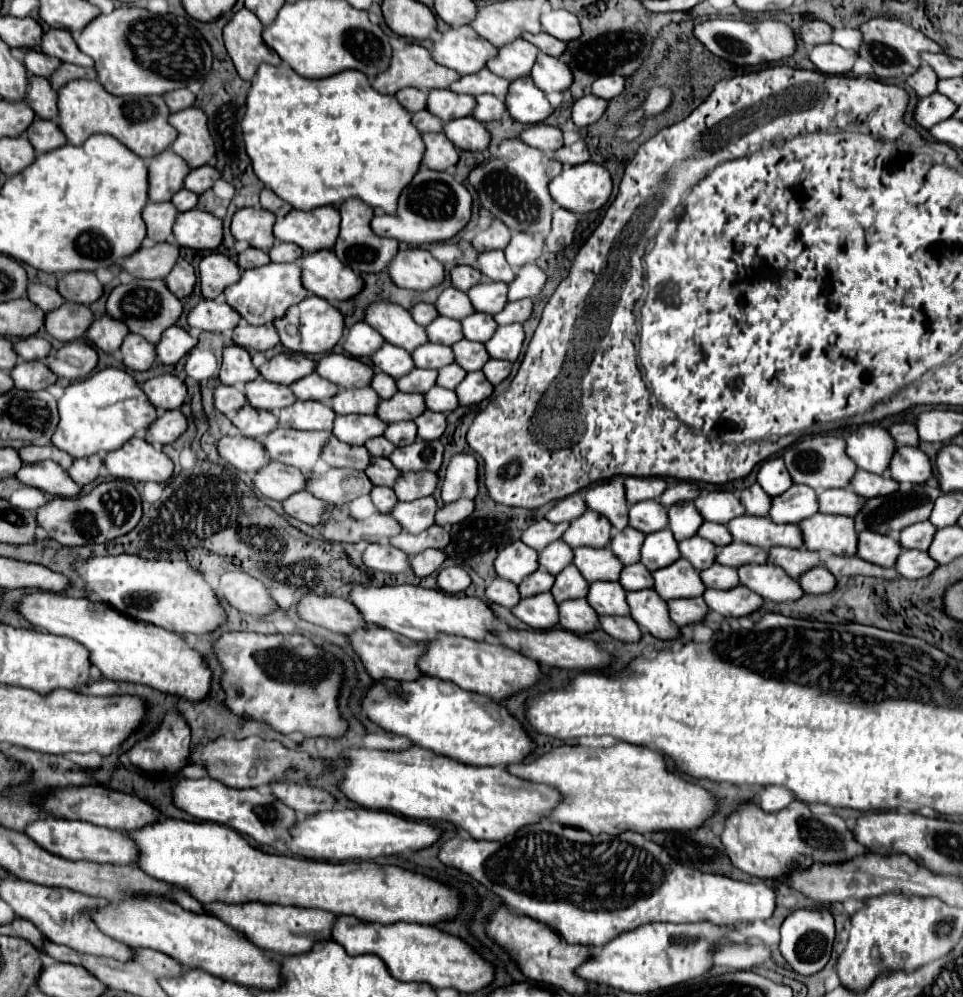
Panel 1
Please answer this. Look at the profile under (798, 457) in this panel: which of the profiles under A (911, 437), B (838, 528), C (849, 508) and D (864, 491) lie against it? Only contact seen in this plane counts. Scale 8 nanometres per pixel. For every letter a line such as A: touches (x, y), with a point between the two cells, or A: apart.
A: apart
B: apart
C: touches (832, 488)
D: touches (851, 478)

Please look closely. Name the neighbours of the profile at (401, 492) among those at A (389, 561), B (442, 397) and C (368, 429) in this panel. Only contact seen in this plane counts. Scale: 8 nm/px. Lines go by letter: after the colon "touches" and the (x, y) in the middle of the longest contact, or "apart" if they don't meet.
A: apart
B: apart
C: apart

